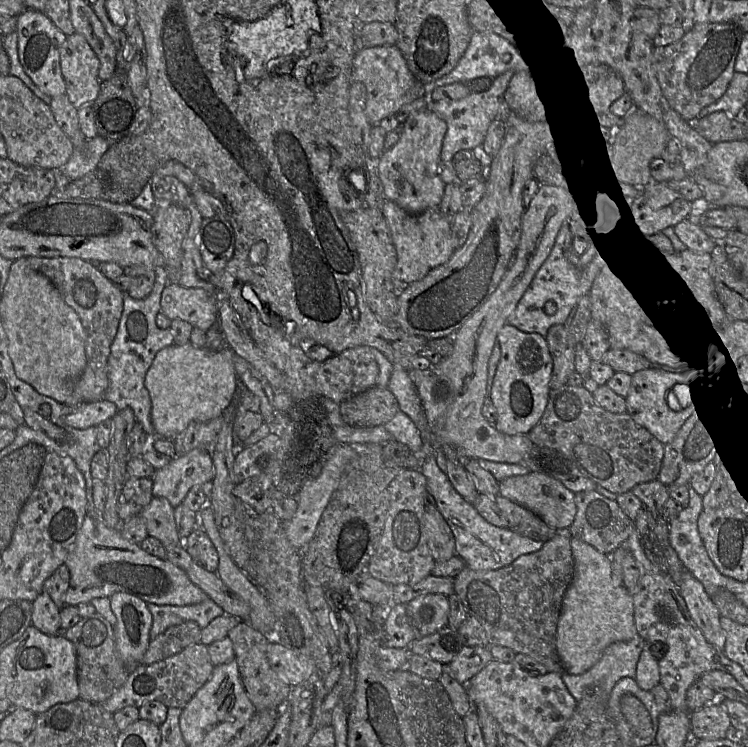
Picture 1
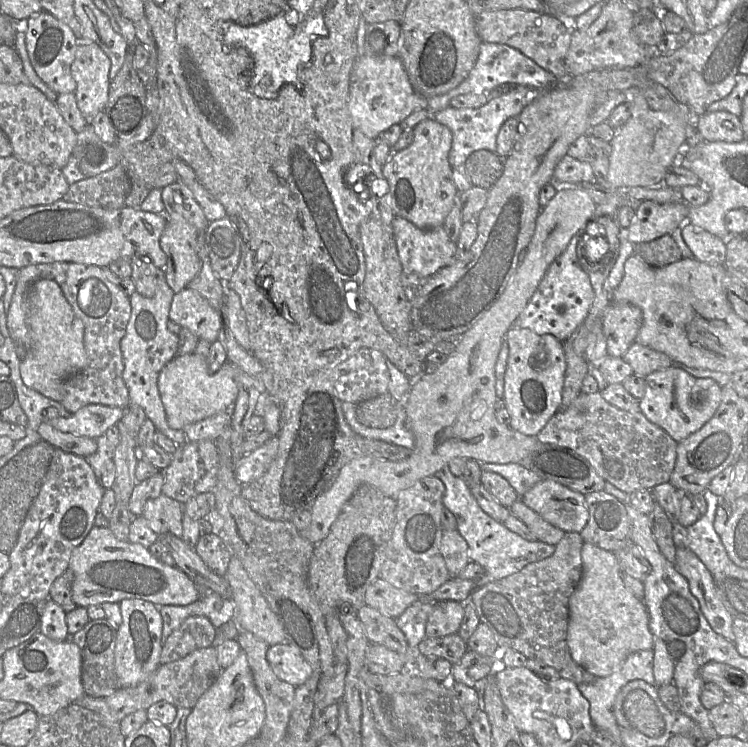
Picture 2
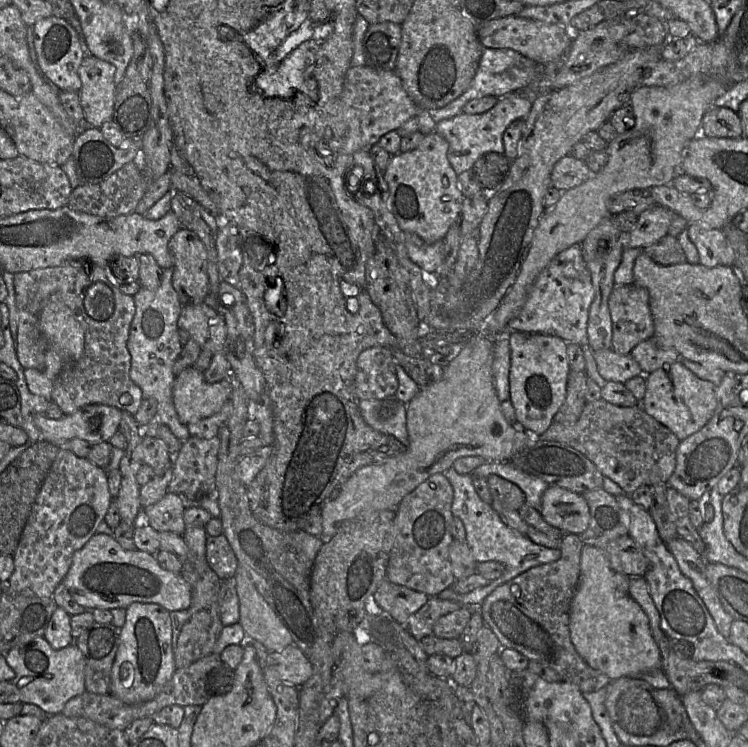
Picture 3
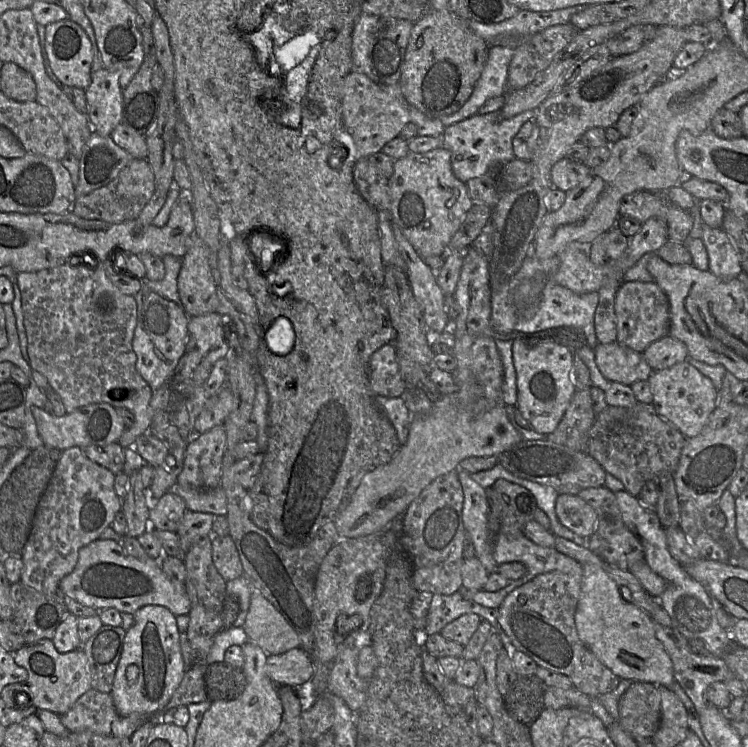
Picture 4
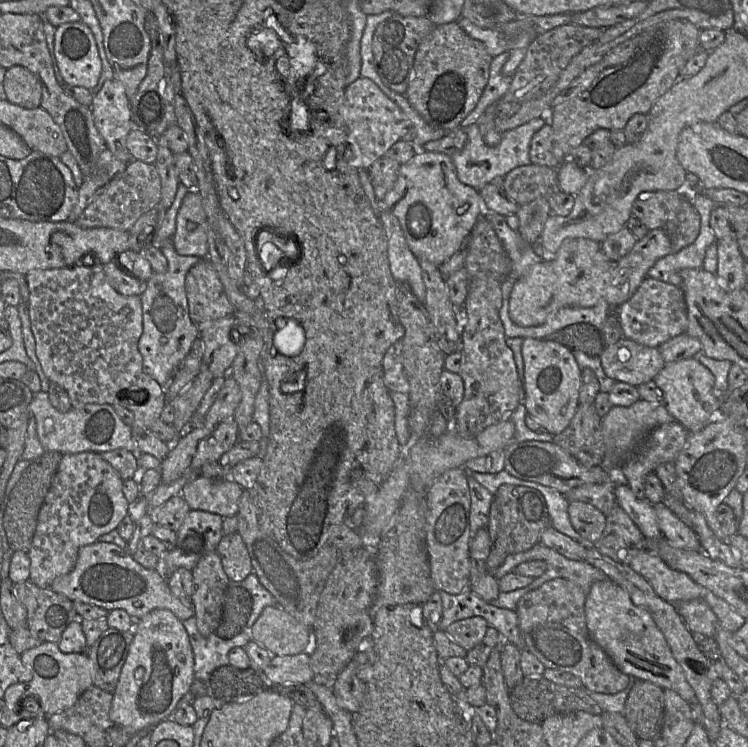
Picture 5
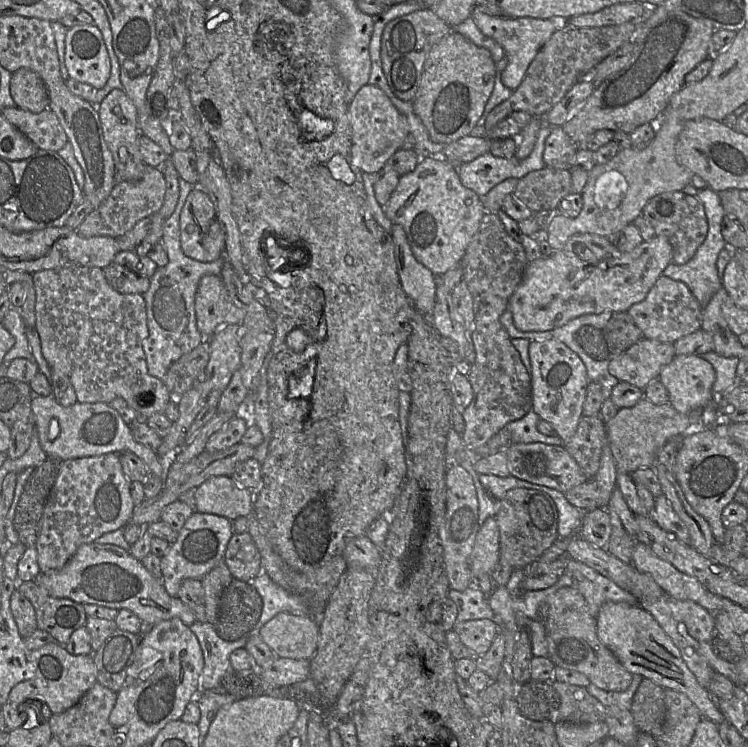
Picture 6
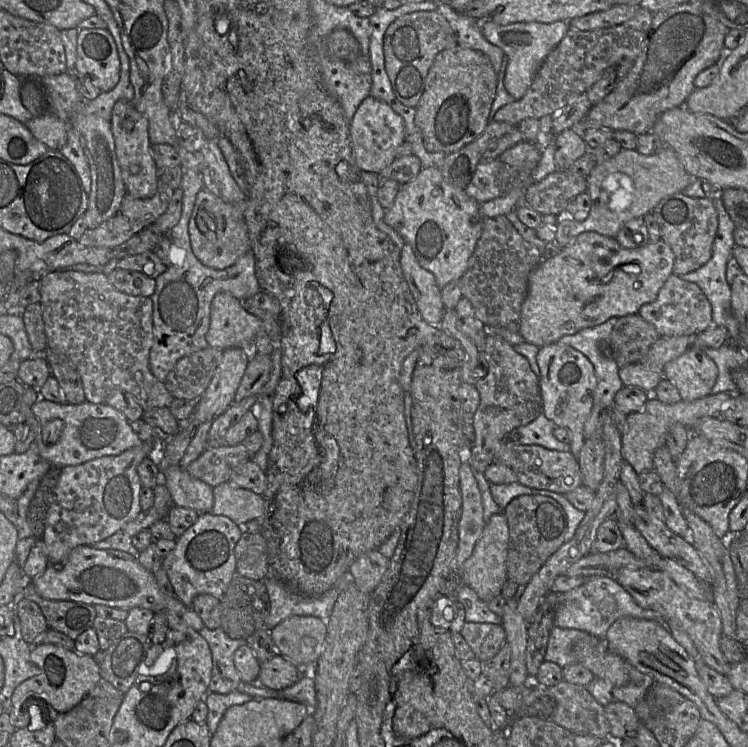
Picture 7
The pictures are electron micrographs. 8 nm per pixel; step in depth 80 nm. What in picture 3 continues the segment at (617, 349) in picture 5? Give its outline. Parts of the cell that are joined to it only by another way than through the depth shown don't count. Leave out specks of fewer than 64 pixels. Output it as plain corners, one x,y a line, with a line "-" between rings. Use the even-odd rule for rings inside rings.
612,348
594,351
594,358
597,364
598,372
606,381
615,381
625,383
629,379
644,375
640,365
630,354
618,354

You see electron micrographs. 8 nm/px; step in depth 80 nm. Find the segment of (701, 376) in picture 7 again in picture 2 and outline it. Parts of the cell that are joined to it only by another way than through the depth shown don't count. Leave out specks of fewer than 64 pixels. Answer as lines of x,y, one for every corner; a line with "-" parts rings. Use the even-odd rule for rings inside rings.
668,367
654,371
645,376
645,393
639,399
639,410
653,424
662,428
677,443
684,440
690,434
699,430
706,422
708,422
715,414
721,401
721,386
711,378
694,377
686,371
-
692,390
701,390
704,394
704,402
701,404
693,404
690,401
690,393

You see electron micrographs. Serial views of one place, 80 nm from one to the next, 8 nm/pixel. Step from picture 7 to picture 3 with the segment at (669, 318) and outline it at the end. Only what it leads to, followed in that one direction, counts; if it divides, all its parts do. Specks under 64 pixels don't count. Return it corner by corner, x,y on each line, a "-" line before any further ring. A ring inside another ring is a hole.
636,284
615,286
609,297
612,319
612,349
630,354
640,342
651,339
654,322
649,306
649,292

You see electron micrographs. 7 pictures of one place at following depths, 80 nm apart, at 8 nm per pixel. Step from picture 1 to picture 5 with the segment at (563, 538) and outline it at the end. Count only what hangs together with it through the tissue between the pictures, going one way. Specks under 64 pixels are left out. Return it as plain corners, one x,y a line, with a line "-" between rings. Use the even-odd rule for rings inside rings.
563,578
547,581
523,595
515,612
524,641
524,648
532,653
546,668
568,672
578,677
585,690
603,694
616,694
627,687
631,677
624,674
590,636
585,619
585,600
586,595
583,589

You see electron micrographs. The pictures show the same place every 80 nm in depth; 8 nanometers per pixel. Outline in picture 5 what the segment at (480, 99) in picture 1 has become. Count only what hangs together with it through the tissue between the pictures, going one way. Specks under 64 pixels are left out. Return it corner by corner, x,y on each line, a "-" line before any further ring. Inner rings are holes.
540,118
500,133
501,141
494,147
485,143
477,123
462,127
467,134
467,142
461,151
451,157
458,179
479,191
496,177
504,177
512,169
532,163
530,160
532,138
545,124
546,121

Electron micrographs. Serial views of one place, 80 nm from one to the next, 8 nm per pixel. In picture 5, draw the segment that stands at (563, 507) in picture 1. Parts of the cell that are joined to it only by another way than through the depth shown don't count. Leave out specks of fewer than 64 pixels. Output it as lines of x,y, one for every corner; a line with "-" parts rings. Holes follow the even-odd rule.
580,501
569,502
568,515
575,531
585,540
594,544
602,536
607,517
594,506

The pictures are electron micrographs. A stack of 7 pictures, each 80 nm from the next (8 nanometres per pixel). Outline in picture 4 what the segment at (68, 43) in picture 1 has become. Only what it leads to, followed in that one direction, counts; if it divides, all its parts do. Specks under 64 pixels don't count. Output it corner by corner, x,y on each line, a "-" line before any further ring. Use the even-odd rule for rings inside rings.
105,67
92,72
91,83
85,89
87,115
95,132
110,136
114,128
122,123
123,95
119,83
119,74

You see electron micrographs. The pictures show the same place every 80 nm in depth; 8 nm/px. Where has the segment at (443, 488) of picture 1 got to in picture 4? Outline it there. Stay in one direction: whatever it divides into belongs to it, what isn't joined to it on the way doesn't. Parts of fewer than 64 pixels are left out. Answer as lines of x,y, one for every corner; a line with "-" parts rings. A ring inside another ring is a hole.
457,468
457,475
464,496
461,514
463,525
472,542
475,557
489,574
496,573
498,566
503,563
522,563
527,569
526,573
520,579
510,581
510,584
513,584
513,589
518,588
542,573
560,571
575,575
583,574
583,565
581,563
569,556
561,554
554,548
537,545
524,535
493,533
489,527
489,502
486,489
475,482
469,476
469,473
462,469

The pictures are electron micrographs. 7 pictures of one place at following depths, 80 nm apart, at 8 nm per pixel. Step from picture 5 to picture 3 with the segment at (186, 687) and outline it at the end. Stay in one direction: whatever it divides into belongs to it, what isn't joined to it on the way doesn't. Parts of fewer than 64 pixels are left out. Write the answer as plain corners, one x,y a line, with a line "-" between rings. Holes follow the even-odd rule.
133,603
126,609
119,646
111,671
110,694
135,705
152,700
171,680
177,667
172,646
170,612
159,604

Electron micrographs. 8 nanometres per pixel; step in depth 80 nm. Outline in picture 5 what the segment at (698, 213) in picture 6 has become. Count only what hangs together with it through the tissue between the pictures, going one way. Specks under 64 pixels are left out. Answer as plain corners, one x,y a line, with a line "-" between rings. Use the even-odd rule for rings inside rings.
677,191
641,193
633,203
632,216
638,218
649,230
662,229
668,235
672,252
676,253
692,244
699,235
701,217
691,202

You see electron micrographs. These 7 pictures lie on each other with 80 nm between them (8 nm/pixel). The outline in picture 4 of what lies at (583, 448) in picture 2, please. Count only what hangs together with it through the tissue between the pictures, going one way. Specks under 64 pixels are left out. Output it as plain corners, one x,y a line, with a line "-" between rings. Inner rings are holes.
638,404
632,407
607,406
596,415
596,419
589,431
586,453
594,458
606,473
619,479
624,490
637,497
649,480
663,471
675,472
681,450
687,438
669,421
656,414
652,404

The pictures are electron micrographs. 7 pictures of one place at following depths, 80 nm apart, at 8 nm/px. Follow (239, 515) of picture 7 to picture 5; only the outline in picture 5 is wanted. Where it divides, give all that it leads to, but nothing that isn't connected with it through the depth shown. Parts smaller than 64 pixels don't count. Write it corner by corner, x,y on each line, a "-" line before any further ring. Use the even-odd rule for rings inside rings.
196,476
184,485
180,495
192,510
228,517
236,515
243,491
244,489
228,477
210,479

